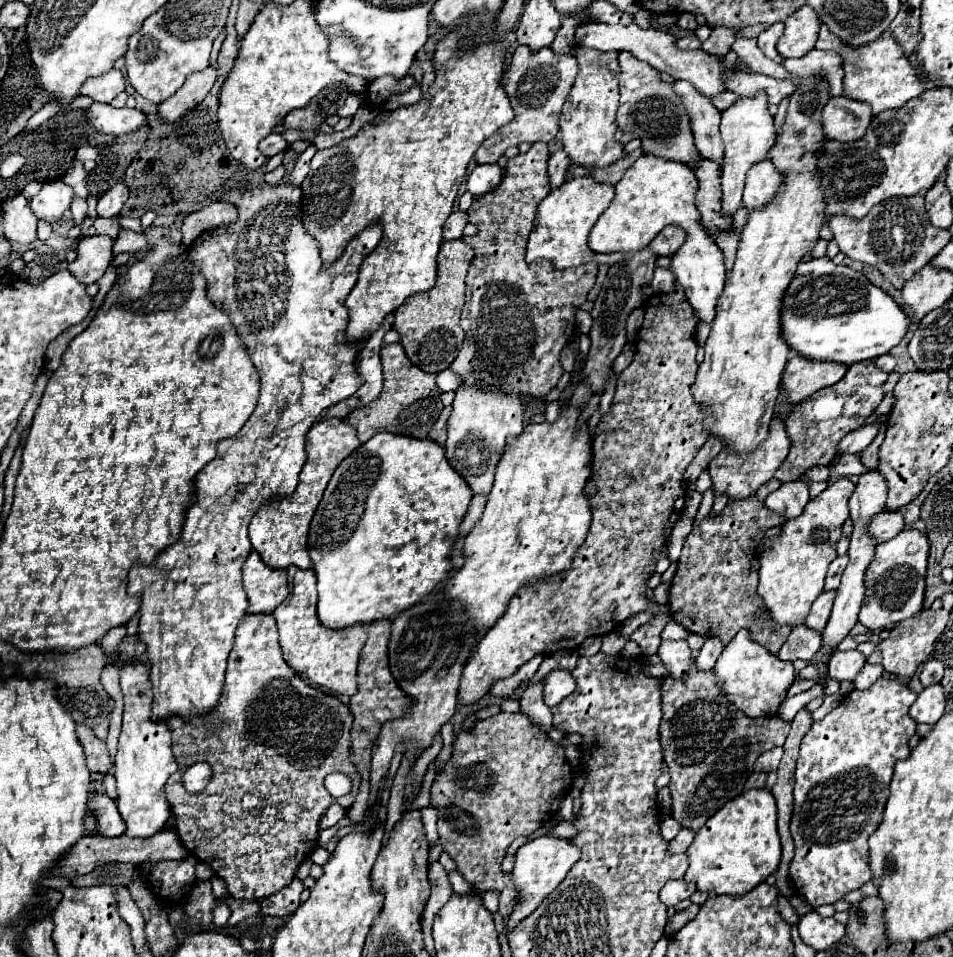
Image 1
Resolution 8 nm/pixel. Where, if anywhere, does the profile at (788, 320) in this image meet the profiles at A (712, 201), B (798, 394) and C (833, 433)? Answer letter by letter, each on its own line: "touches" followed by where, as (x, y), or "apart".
A: apart
B: touches (819, 360)
C: touches (860, 361)

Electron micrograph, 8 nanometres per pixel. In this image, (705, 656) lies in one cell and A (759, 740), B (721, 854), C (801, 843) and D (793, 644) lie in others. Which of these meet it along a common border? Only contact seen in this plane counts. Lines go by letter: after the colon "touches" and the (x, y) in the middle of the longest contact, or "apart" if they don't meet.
A: touches (702, 669)
B: apart
C: apart
D: apart

